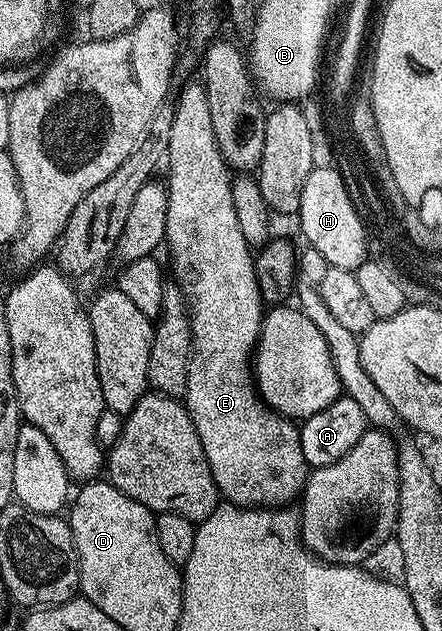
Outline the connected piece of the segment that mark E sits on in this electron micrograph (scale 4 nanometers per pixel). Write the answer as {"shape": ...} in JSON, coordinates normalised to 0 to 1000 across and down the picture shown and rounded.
{"shape":[[[457,130],[423,132],[414,138],[414,146],[405,151],[405,158],[391,163],[396,177],[391,179],[391,211],[382,217],[382,242],[373,254],[373,271],[387,279],[373,284],[380,306],[380,347],[373,391],[387,396],[387,423],[396,428],[394,447],[403,450],[414,472],[423,477],[423,490],[432,501],[432,577],[423,586],[423,623],[419,628],[419,643],[437,674],[446,680],[446,693],[455,693],[455,712],[464,712],[464,724],[473,731],[473,743],[482,762],[491,769],[498,786],[516,799],[534,803],[602,803],[620,807],[633,800],[656,799],[658,789],[674,786],[686,777],[686,767],[695,764],[699,742],[690,731],[690,718],[681,718],[681,693],[676,677],[647,658],[631,658],[613,650],[595,637],[572,599],[572,564],[579,550],[586,548],[586,531],[595,525],[595,502],[600,498],[600,482],[586,453],[581,452],[581,436],[577,433],[577,404],[568,387],[554,382],[545,369],[545,357],[536,357],[536,338],[527,333],[527,300],[523,287],[525,273],[518,269],[511,255],[505,252],[493,236],[482,208],[482,193],[473,179],[473,162],[466,154],[466,141]]]}

